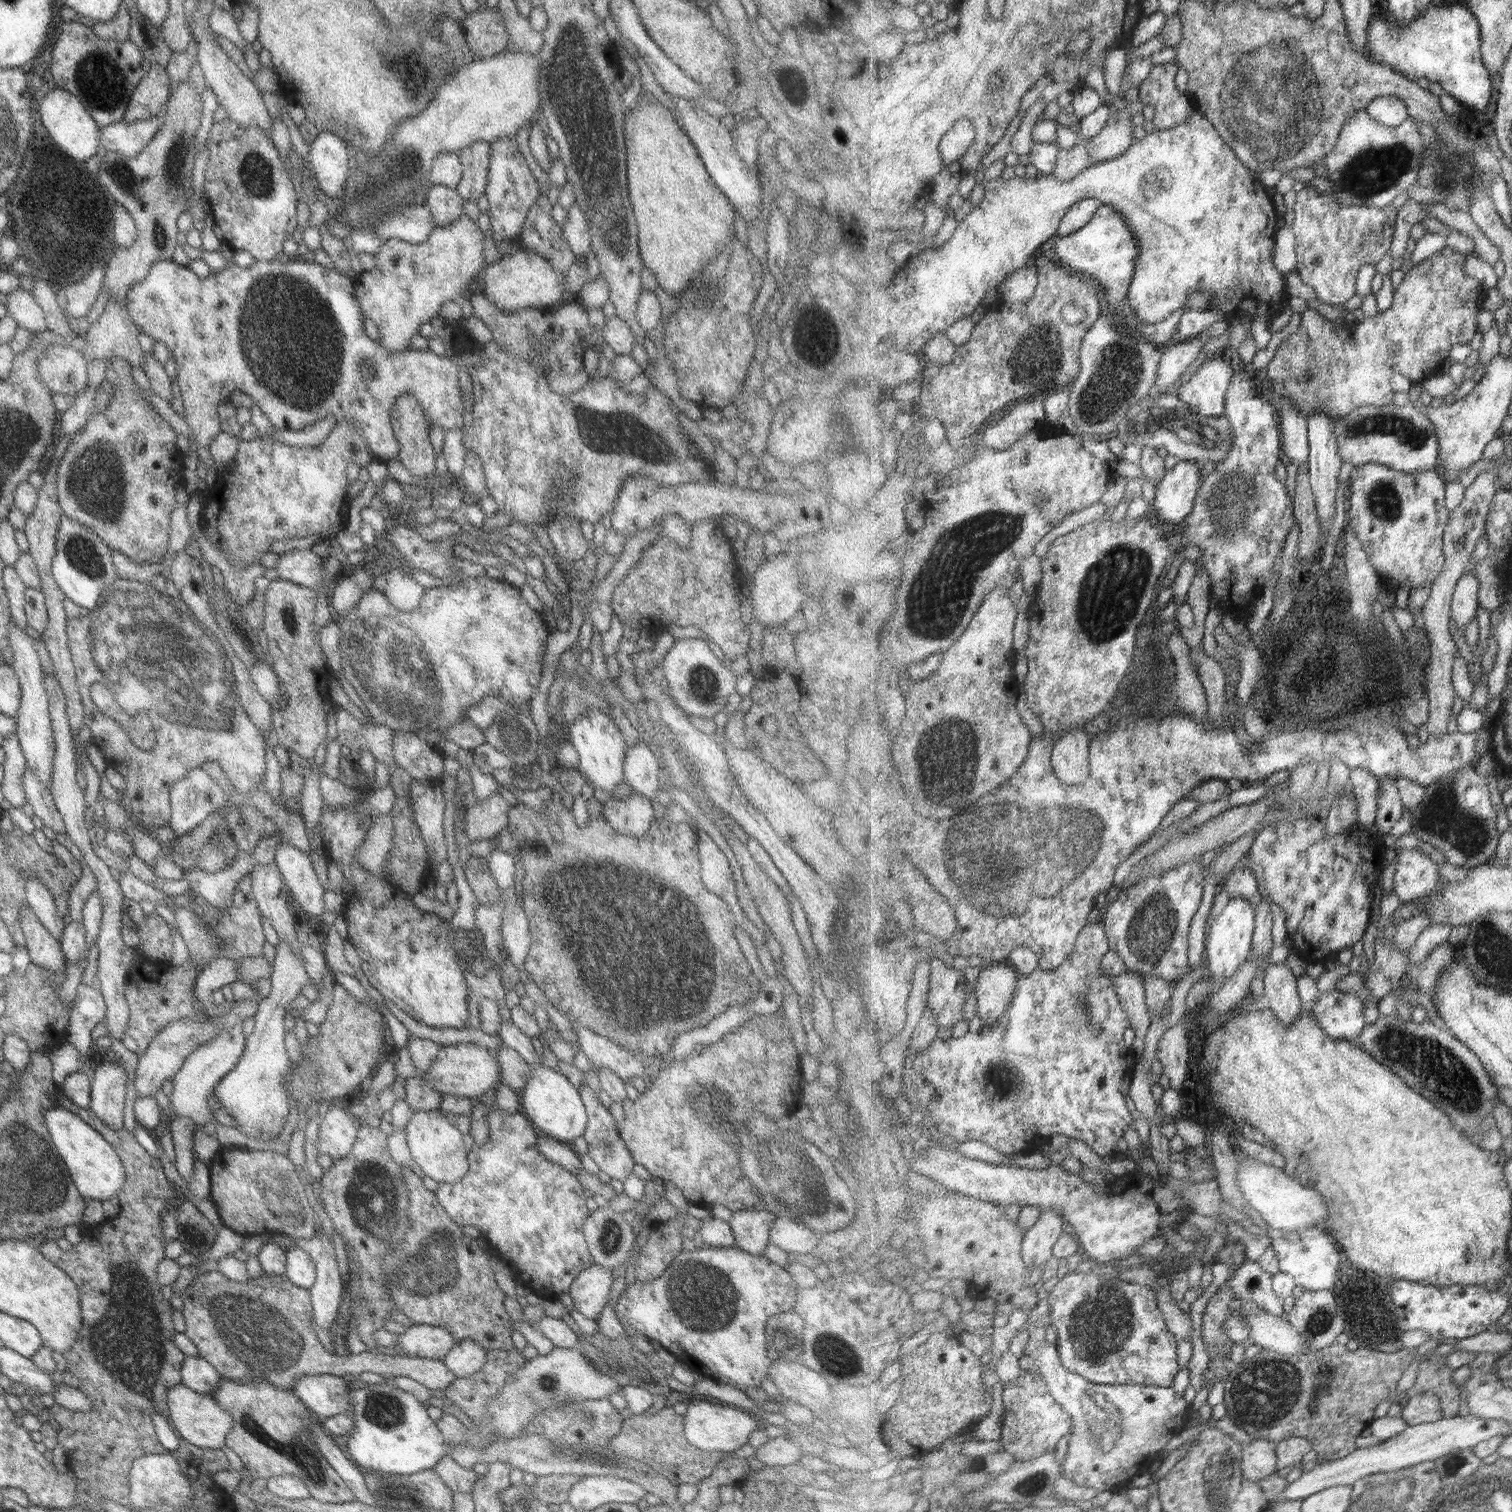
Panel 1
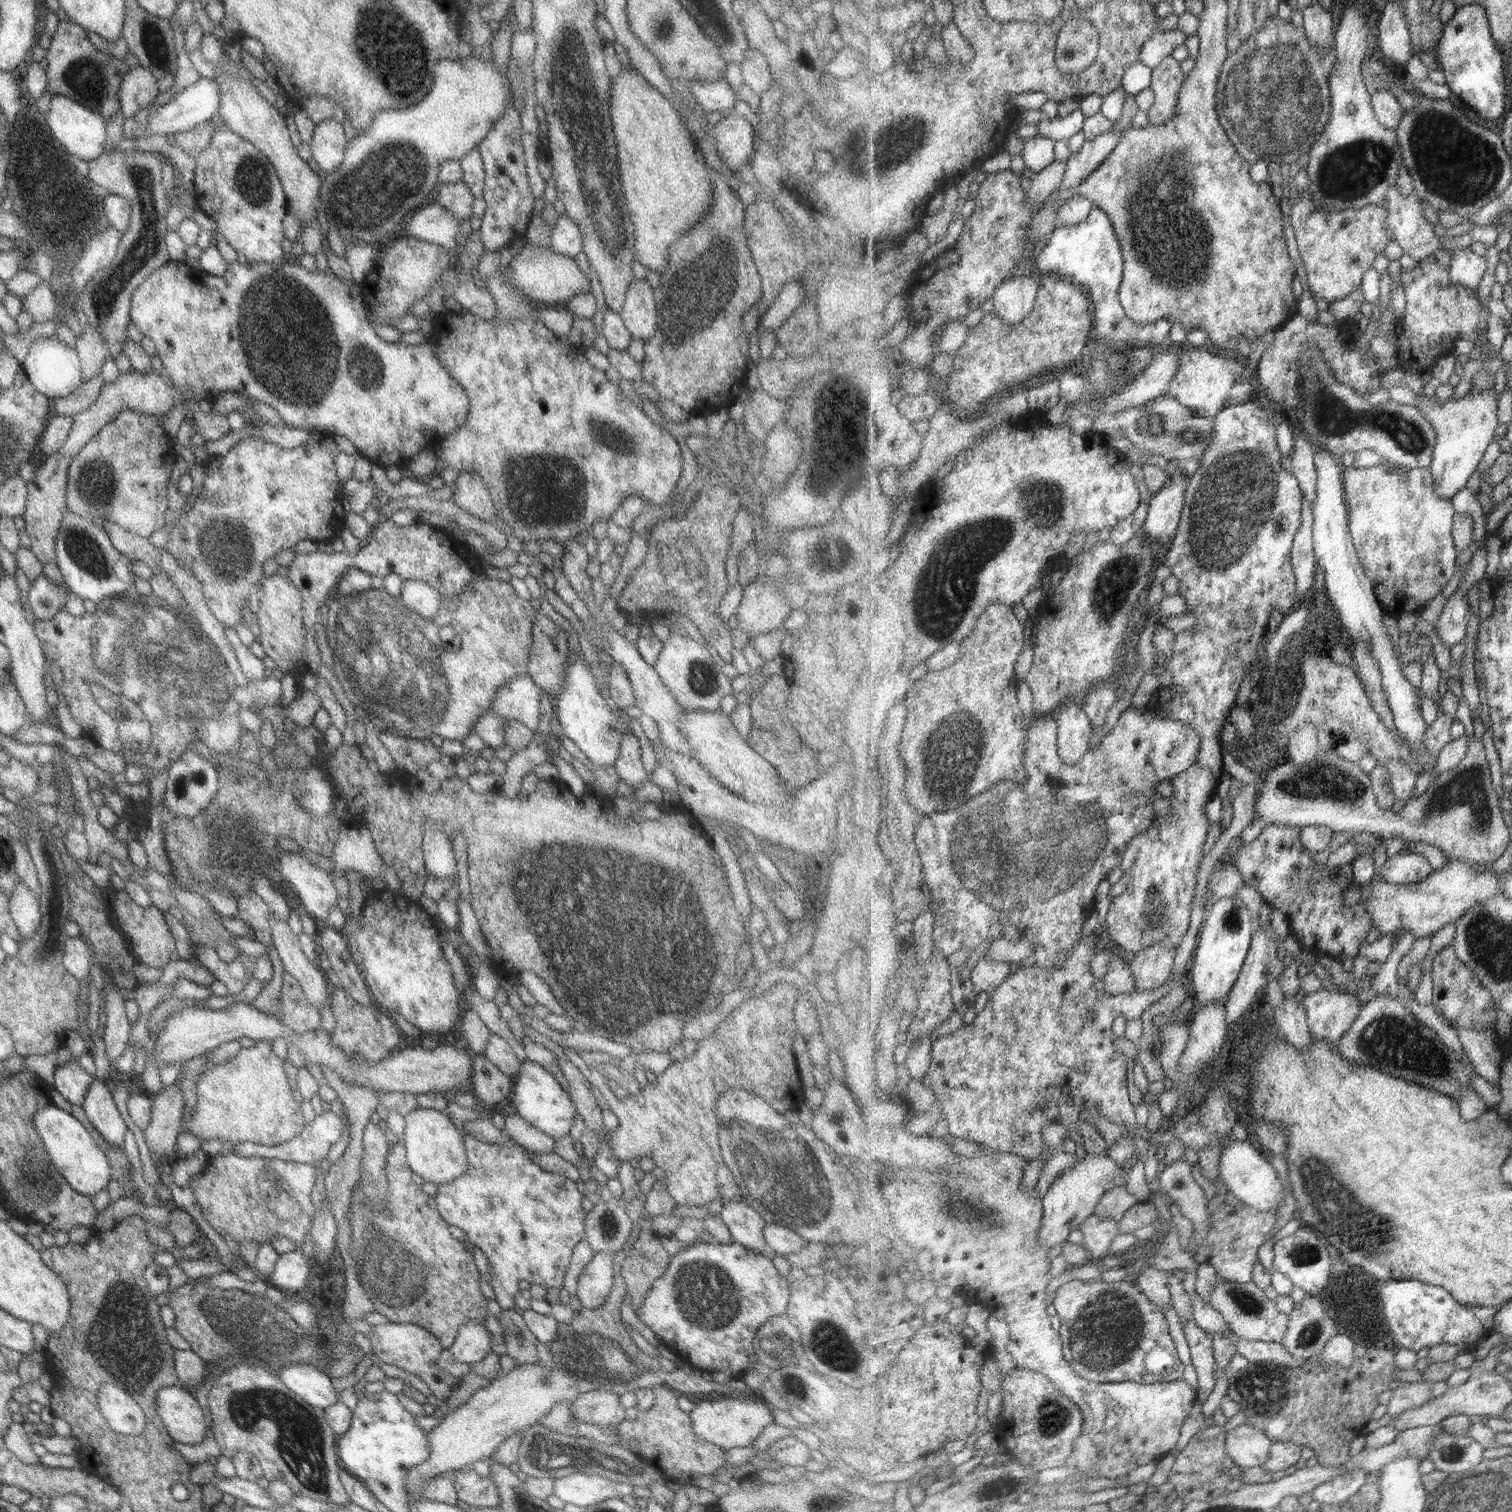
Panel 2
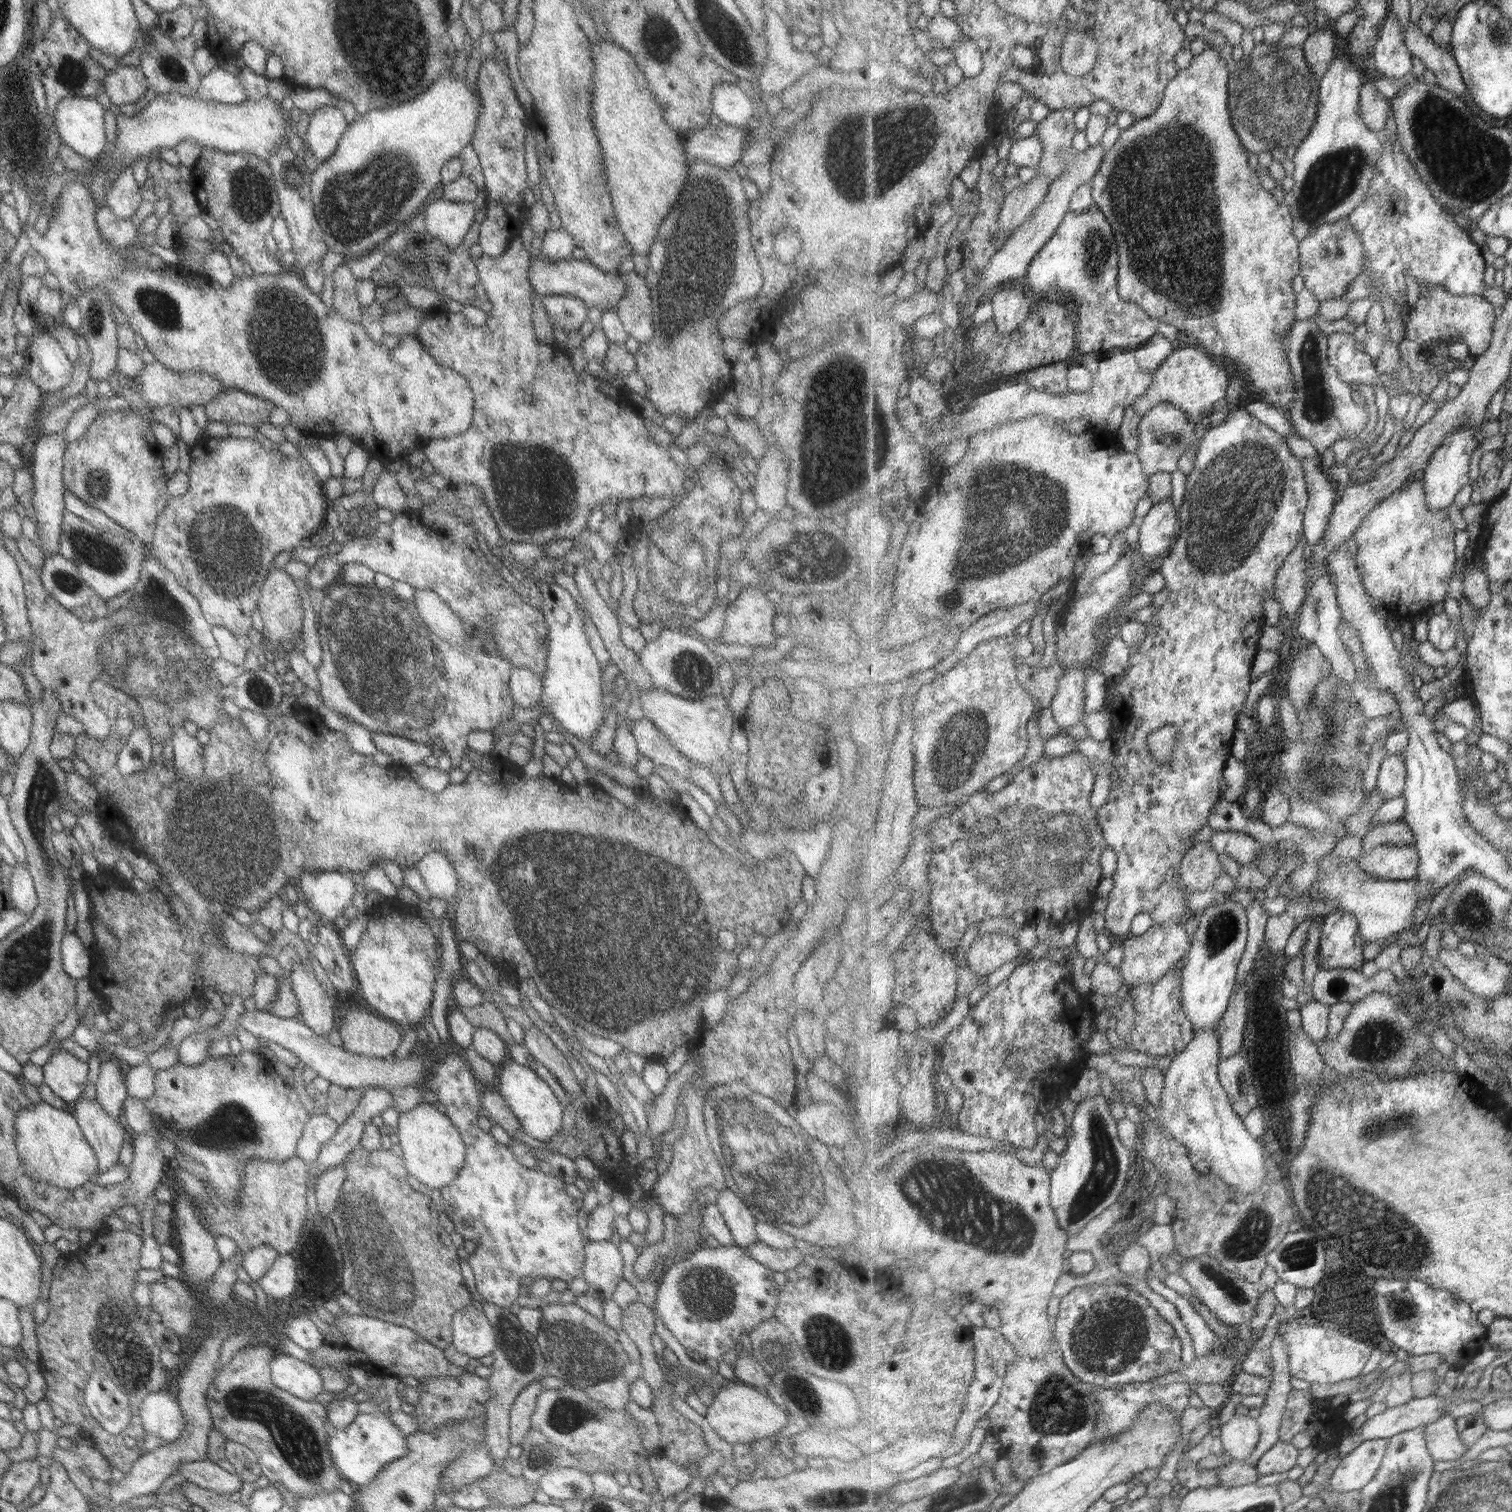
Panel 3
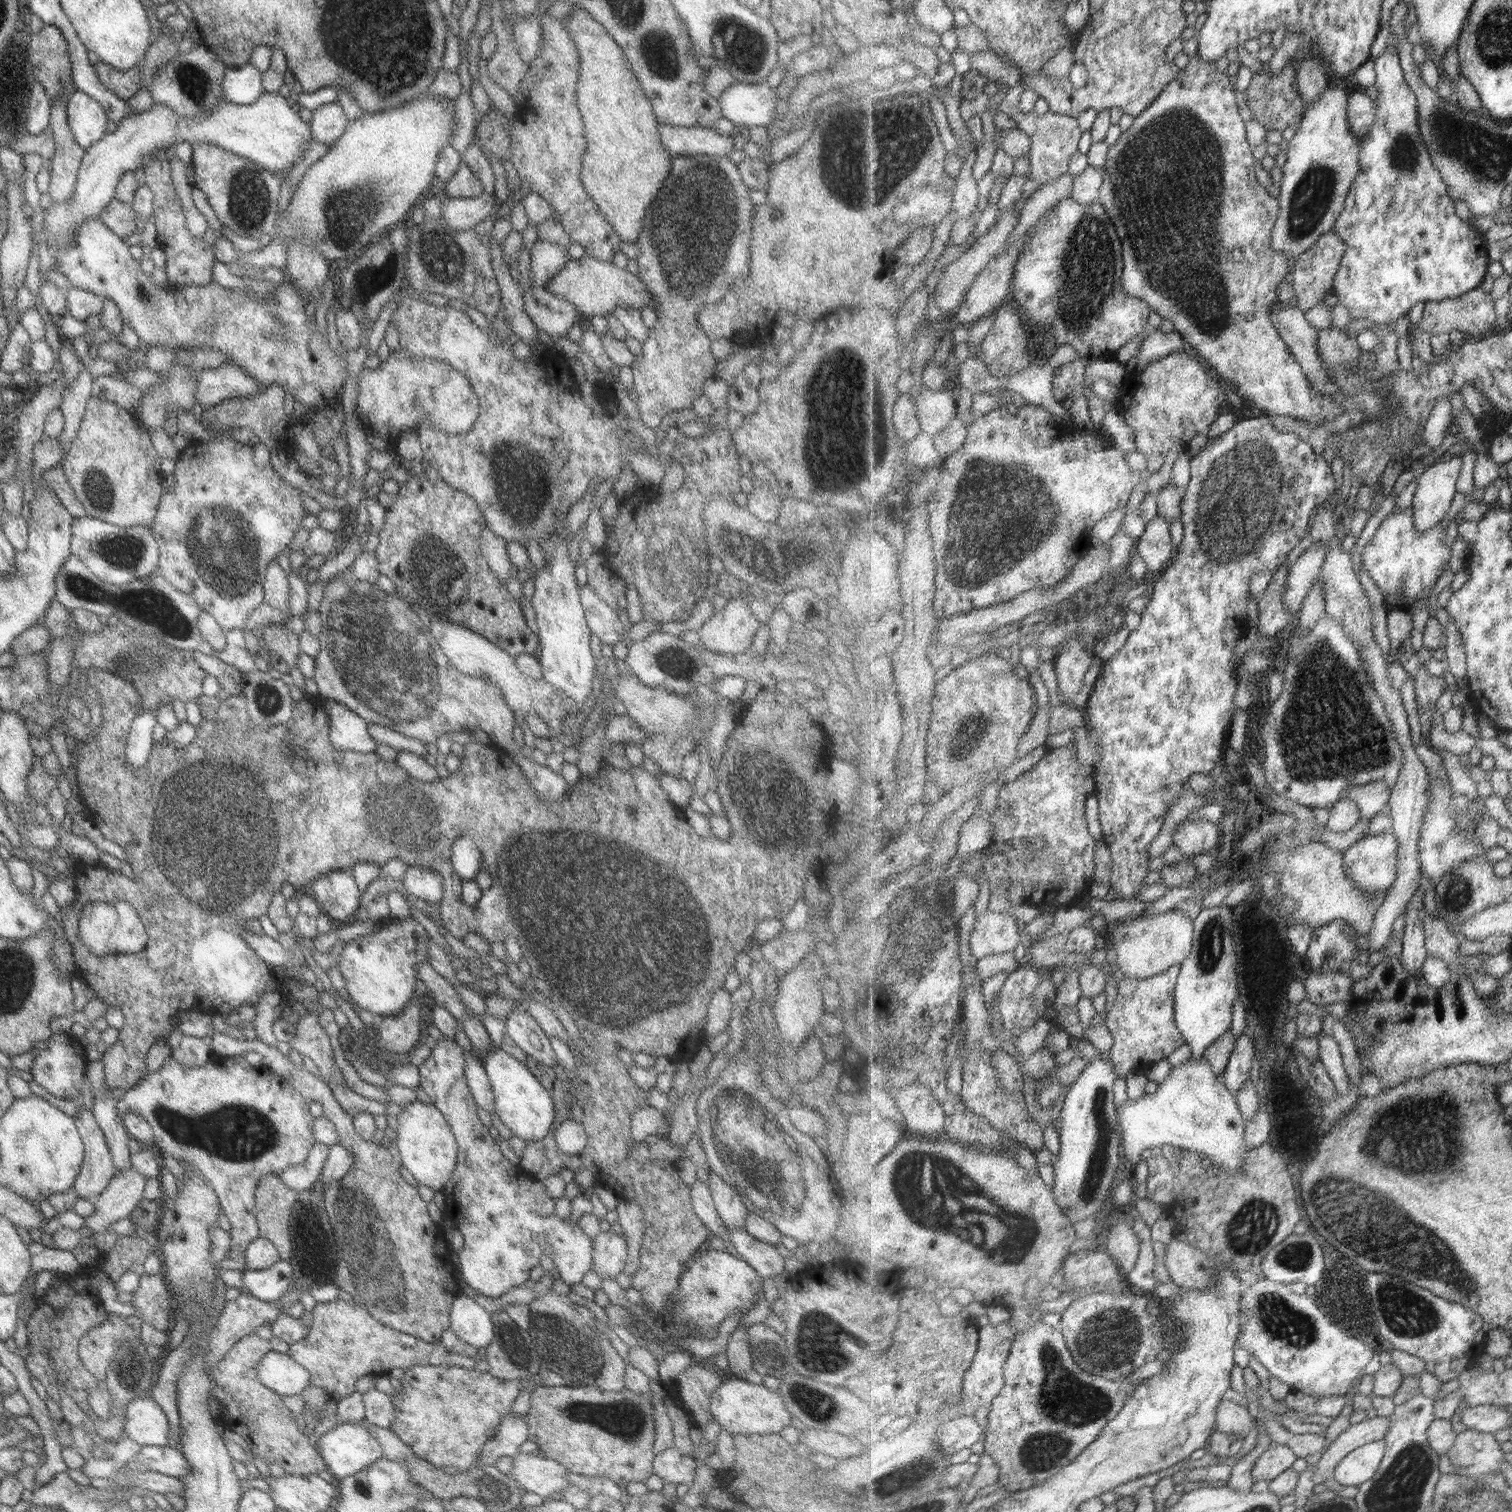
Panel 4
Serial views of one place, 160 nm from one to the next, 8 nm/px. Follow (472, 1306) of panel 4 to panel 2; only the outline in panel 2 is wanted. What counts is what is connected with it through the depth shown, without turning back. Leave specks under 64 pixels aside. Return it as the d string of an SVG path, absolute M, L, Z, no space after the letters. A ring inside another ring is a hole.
M464 1322L457 1331L452 1343L446 1348L453 1358L453 1361L473 1365L491 1353L489 1347L489 1333L483 1322Z

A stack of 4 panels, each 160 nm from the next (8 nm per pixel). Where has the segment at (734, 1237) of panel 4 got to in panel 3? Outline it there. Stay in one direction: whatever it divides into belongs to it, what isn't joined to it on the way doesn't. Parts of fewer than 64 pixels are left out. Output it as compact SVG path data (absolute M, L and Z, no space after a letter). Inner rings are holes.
M759 1241L746 1246L744 1249L759 1264L763 1264L773 1272L782 1272L786 1275L792 1275L792 1269L800 1261L800 1253L797 1250L777 1250L769 1248L769 1246L761 1244Z

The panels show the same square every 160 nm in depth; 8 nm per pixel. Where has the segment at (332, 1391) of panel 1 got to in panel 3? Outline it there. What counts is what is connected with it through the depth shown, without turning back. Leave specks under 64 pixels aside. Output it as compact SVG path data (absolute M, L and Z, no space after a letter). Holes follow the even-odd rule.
M273 1355L269 1362L271 1385L305 1401L314 1401L322 1393L319 1371L290 1355Z

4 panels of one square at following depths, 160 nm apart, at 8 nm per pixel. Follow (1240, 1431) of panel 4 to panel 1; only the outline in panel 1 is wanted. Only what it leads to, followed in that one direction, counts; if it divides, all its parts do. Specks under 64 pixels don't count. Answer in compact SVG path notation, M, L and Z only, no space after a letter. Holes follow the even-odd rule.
M1255 1439L1247 1446L1243 1445L1243 1472L1253 1482L1271 1476L1277 1472L1279 1458L1276 1454L1277 1444L1265 1439Z

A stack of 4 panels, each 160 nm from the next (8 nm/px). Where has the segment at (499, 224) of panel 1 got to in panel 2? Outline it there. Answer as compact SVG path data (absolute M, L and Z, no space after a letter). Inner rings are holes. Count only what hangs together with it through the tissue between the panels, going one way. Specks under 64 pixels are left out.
M512 96L508 100L508 108L489 129L489 132L475 147L480 154L484 170L484 187L482 198L485 208L481 216L479 228L480 241L483 250L495 252L513 238L515 230L526 229L532 214L533 194L529 185L524 167L524 156L520 141L520 122L517 111L512 106Z

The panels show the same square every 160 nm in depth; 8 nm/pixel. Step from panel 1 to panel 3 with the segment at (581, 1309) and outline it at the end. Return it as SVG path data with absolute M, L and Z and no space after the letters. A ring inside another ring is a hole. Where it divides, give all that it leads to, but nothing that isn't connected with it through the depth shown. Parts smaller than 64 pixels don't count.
M586 1241L580 1277L585 1281L585 1292L603 1302L609 1299L617 1282L622 1279L621 1255L612 1241Z

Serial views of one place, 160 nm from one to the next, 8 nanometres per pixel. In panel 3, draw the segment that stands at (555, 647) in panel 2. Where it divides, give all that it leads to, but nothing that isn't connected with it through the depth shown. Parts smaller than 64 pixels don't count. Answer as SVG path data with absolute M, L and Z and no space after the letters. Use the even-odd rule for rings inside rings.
M451 486L439 491L439 495L431 502L425 502L421 509L397 513L392 521L373 524L369 535L348 538L336 555L321 555L314 565L308 566L304 578L304 588L325 590L335 582L335 575L347 564L367 566L374 573L381 572L392 581L406 582L414 590L431 589L443 602L463 621L472 626L473 630L487 631L494 640L496 647L513 667L528 668L540 678L546 669L546 644L548 634L542 612L519 599L512 586L506 583L493 569L485 556L480 552L473 537L474 528L470 523L469 513L454 498L455 490Z

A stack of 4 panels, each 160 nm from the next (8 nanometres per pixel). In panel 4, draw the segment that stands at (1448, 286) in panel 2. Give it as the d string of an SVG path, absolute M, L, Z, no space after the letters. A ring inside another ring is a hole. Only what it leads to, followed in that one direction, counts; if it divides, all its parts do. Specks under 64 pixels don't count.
M1480 288L1457 298L1426 302L1418 325L1409 330L1409 337L1417 337L1421 332L1437 336L1443 332L1451 334L1453 330L1457 330L1467 337L1474 336L1478 340L1483 340L1488 336L1488 332L1499 323L1495 303L1496 301L1491 298L1489 293Z

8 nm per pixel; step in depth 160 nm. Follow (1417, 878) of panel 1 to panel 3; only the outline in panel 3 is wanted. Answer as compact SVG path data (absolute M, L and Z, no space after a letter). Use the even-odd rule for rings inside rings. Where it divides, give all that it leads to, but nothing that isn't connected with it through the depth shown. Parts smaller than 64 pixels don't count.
M1380 844L1370 853L1361 851L1360 867L1379 880L1414 880L1421 857L1414 845Z

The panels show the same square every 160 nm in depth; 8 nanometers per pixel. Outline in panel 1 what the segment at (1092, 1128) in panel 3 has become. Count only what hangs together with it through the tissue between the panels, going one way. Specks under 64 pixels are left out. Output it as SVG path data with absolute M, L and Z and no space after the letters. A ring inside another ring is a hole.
M1058 1208L1041 1212L1036 1223L1027 1230L1022 1244L1022 1255L1027 1268L1043 1266L1054 1256L1054 1246L1063 1232L1064 1216Z

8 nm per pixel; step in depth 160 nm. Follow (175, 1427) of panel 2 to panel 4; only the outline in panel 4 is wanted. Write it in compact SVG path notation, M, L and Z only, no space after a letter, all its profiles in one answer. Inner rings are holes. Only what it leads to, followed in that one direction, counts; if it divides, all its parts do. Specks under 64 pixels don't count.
M147 1397L127 1403L121 1428L123 1438L141 1447L167 1445L167 1420L159 1406Z

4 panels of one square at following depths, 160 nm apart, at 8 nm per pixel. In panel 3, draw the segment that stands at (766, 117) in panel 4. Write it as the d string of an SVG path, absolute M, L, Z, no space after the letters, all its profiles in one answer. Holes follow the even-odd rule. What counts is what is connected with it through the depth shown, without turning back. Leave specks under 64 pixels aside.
M739 82L722 83L711 89L710 109L719 122L738 127L745 127L749 118L757 118L757 110L752 96L739 89Z

